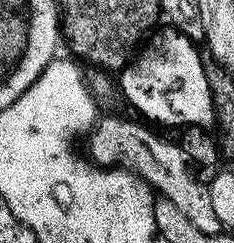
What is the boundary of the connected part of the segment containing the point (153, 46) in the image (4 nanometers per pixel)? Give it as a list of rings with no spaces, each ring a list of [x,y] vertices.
[[[166,25],[161,29],[163,30],[157,30],[147,38],[137,55],[119,72],[118,79],[123,95],[138,112],[145,116],[142,116],[145,120],[150,119],[148,121],[153,124],[211,128],[215,124],[212,90],[206,80],[204,59],[196,49],[197,44],[172,27]]]

